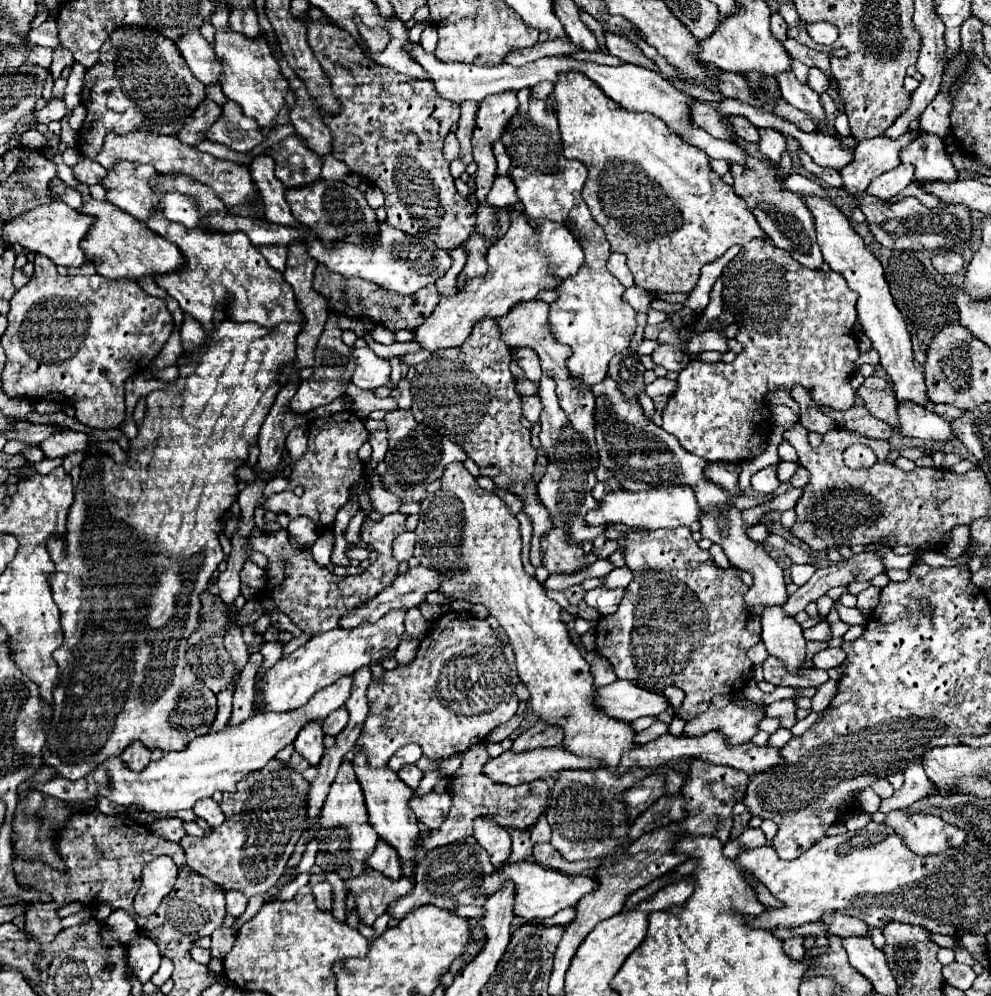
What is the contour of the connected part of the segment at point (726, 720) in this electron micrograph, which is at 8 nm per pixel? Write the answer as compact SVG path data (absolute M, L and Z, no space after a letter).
M730 702L724 708L710 706L706 714L686 722L684 736L702 736L710 730L722 732L730 744L748 742L756 732L760 720L766 718L766 704L758 702L758 708L748 708L738 702Z

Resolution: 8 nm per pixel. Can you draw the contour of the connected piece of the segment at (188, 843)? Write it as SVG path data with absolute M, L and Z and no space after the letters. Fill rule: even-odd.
M276 758L268 762L262 770L250 772L250 776L244 776L236 784L234 794L224 794L220 808L226 820L222 826L214 828L208 836L202 836L202 838L184 836L180 840L180 846L186 852L186 864L196 872L208 876L216 884L220 884L224 890L234 888L248 898L254 894L264 894L284 874L286 860L290 858L294 844L298 842L304 830L304 824L308 820L308 790L310 790L310 782L304 780L300 772L288 768L286 762L280 762Z

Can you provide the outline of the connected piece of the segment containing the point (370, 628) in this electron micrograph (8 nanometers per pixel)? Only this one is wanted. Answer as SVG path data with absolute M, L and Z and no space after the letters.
M406 608L390 610L378 622L362 622L356 628L334 628L312 636L304 646L294 650L288 658L278 660L262 680L262 700L266 710L288 712L304 706L318 690L334 684L342 676L350 676L354 670L392 654L404 634Z

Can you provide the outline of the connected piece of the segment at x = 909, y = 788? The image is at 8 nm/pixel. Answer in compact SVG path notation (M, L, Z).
M912 762L910 768L904 772L904 786L894 792L892 798L882 800L880 812L888 814L892 810L900 810L906 806L912 806L916 800L928 796L934 790L934 784L928 780L924 768L920 762Z

